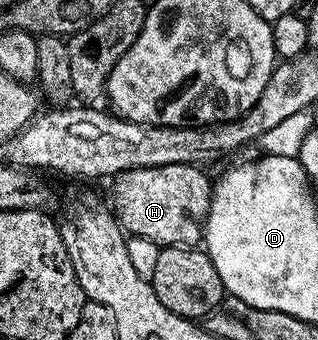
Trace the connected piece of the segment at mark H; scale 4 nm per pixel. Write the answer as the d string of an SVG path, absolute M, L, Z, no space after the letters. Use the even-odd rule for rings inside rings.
M195 165L142 167L117 173L112 185L111 208L125 234L150 239L167 247L182 245L196 247L202 241L202 222L212 205L213 182L208 182L203 168Z

